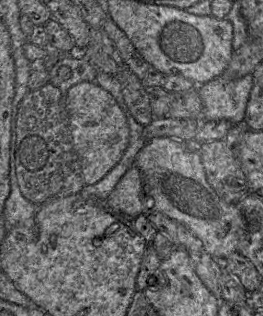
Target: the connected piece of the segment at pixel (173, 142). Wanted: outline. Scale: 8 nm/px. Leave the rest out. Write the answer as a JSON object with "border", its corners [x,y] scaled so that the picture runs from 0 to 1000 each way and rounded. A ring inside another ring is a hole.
{"border":[[[665,437],[559,446],[403,639],[433,668],[490,690],[586,671],[624,677],[711,718],[825,823],[852,823],[901,794],[932,728],[932,699],[901,649],[852,636],[791,579],[757,462]],[[563,623],[589,633],[578,658],[559,655]]]}

